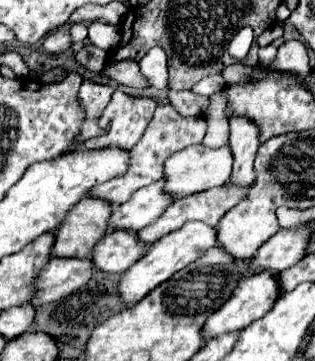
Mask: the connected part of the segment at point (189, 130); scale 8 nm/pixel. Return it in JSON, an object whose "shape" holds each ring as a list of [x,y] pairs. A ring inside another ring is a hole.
{"shape":[[[159,104],[157,110],[155,110],[153,120],[149,122],[149,126],[147,126],[147,130],[143,134],[143,138],[139,140],[139,144],[135,144],[135,148],[131,148],[129,170],[123,176],[113,178],[107,184],[99,184],[99,188],[93,188],[91,196],[105,198],[111,204],[123,204],[123,202],[127,202],[133,196],[133,192],[137,192],[139,188],[161,180],[165,176],[163,174],[165,160],[171,154],[175,154],[175,152],[179,152],[179,150],[183,150],[183,148],[187,148],[191,144],[203,142],[205,132],[207,132],[207,120],[203,116],[187,116],[185,118],[171,104]]]}

